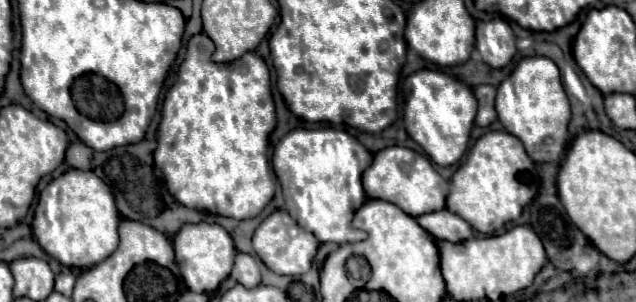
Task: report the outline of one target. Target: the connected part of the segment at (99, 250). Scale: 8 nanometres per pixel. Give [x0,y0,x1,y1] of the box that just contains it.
[32,169,120,269]

